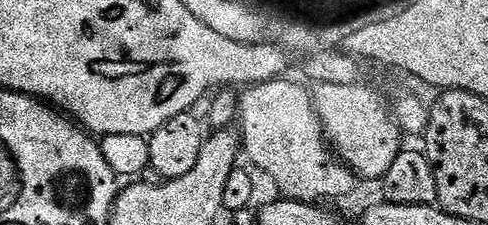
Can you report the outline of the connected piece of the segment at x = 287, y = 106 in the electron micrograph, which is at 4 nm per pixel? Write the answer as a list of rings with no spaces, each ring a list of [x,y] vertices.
[[[279,79],[266,84],[249,86],[239,96],[240,139],[243,152],[276,185],[285,200],[308,202],[310,204],[324,203],[326,199],[340,199],[351,193],[356,175],[338,161],[334,151],[326,140],[318,112],[315,110],[313,94],[300,85]]]

